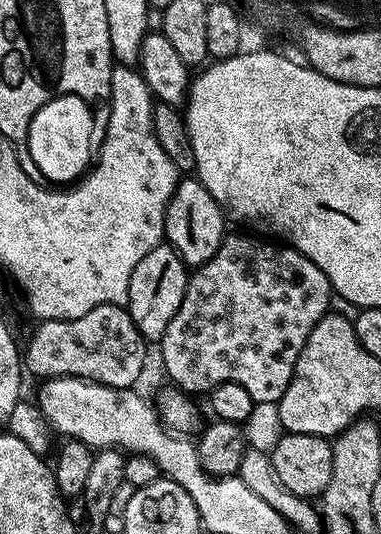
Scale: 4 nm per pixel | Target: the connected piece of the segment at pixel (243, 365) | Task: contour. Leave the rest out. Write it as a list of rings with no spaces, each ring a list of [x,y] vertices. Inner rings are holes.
[[[226,234],[222,240],[222,245],[219,246],[215,254],[189,273],[184,298],[180,302],[180,310],[172,318],[172,322],[168,322],[168,330],[162,336],[160,347],[163,352],[166,375],[171,381],[175,380],[173,383],[182,392],[206,394],[217,384],[236,382],[240,386],[244,386],[244,390],[248,390],[248,394],[252,394],[255,405],[270,404],[270,406],[274,406],[277,405],[278,400],[284,394],[284,390],[288,390],[288,386],[292,382],[292,374],[296,370],[296,358],[300,358],[300,350],[304,350],[304,342],[308,342],[308,334],[312,334],[312,326],[316,326],[316,322],[320,322],[320,318],[331,311],[330,296],[332,297],[332,289],[326,275],[307,256],[300,254],[295,248],[283,246],[278,242],[267,242],[254,234],[246,235],[250,236]]]

